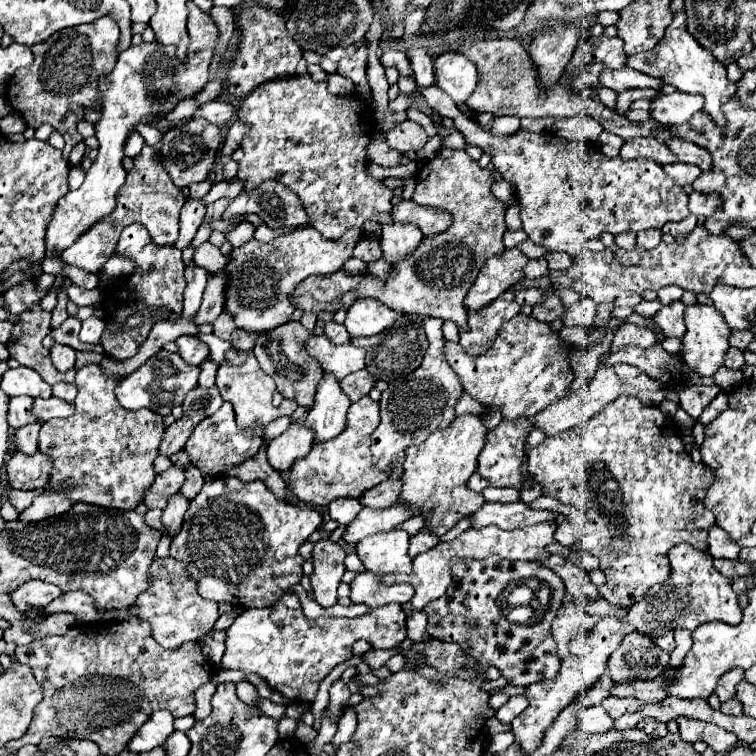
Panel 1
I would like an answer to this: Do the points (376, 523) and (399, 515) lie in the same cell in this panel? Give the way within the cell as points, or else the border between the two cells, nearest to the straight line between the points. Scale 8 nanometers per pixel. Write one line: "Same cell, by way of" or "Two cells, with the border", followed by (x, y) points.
Same cell, by way of (387, 521)

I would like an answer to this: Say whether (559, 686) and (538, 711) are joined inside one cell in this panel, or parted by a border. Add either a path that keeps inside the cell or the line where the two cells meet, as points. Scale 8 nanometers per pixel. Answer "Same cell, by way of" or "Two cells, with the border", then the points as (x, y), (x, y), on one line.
Same cell, by way of (539, 712)

